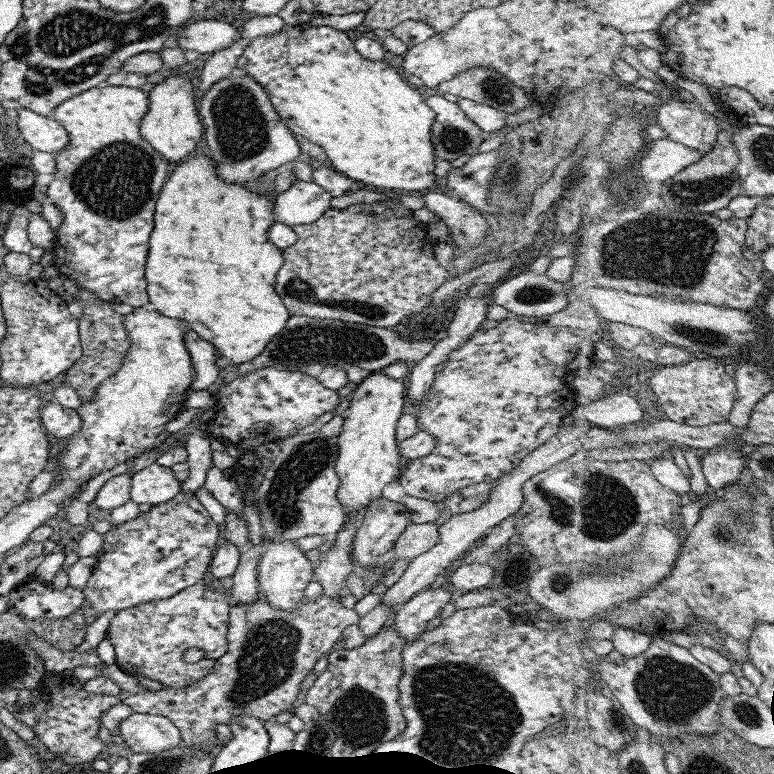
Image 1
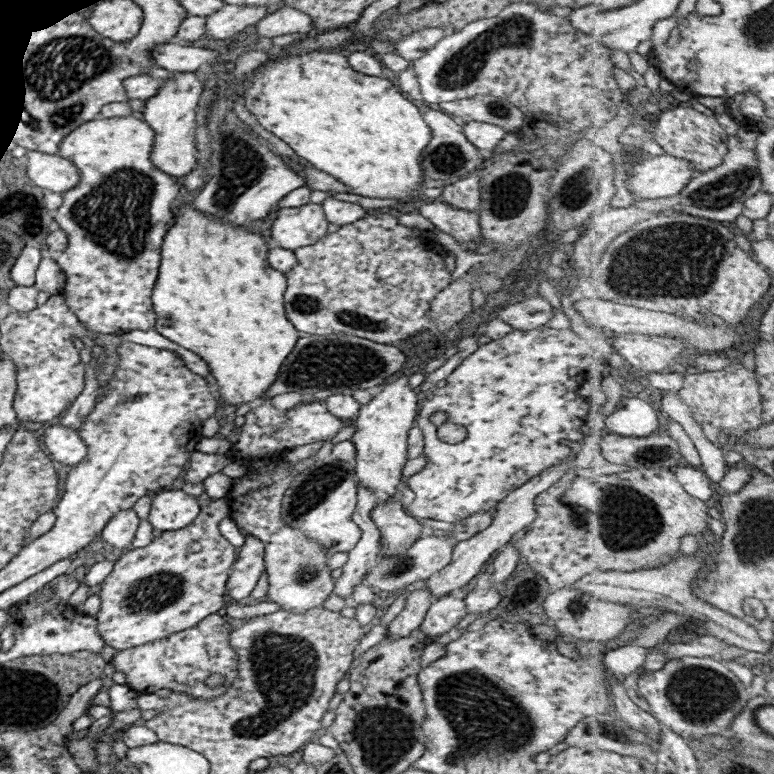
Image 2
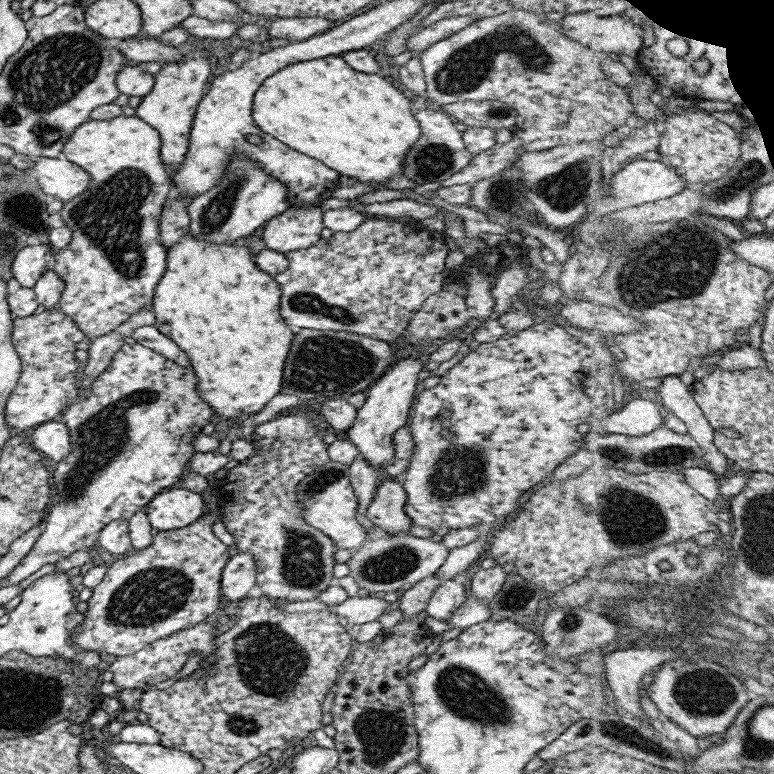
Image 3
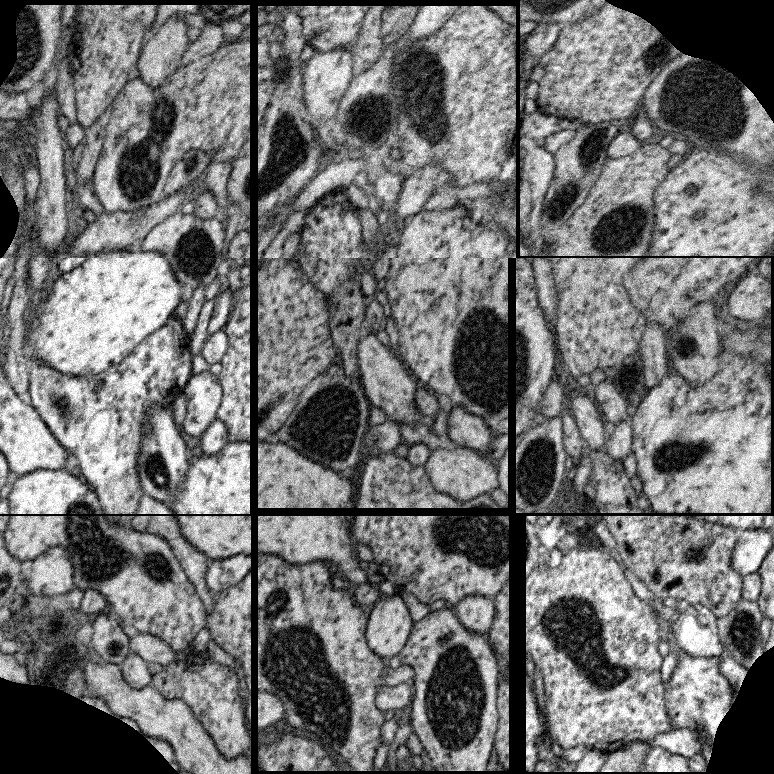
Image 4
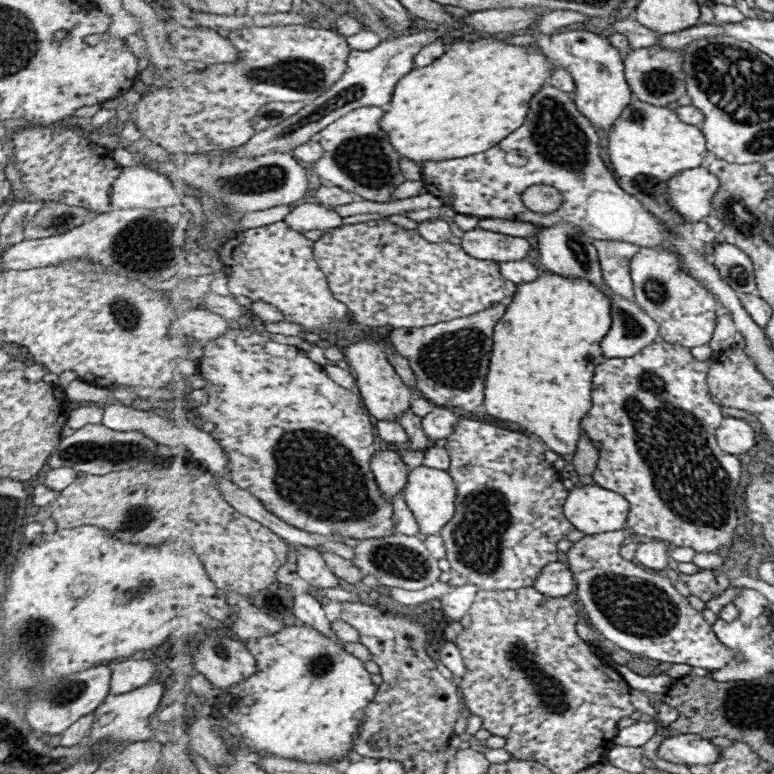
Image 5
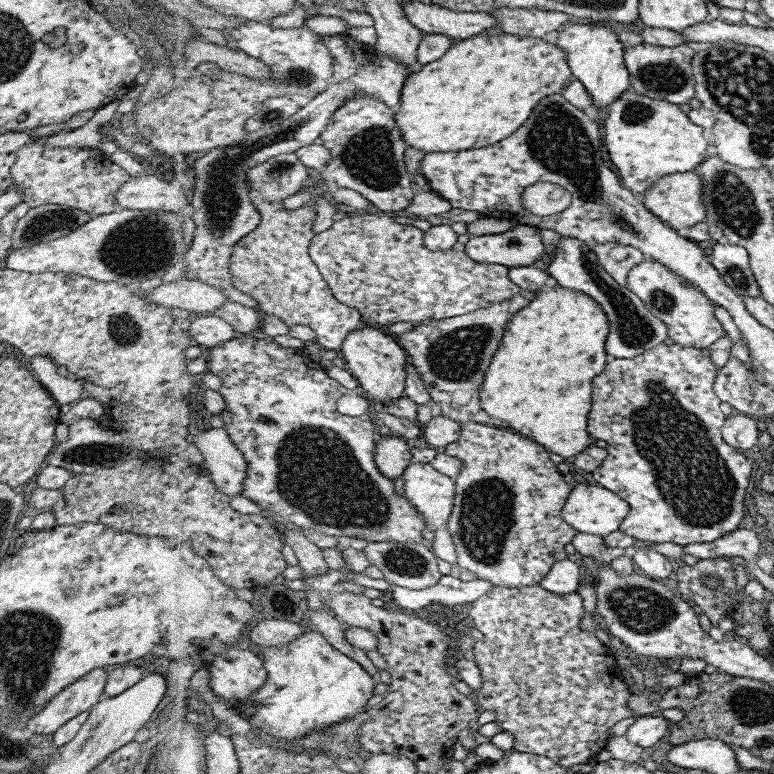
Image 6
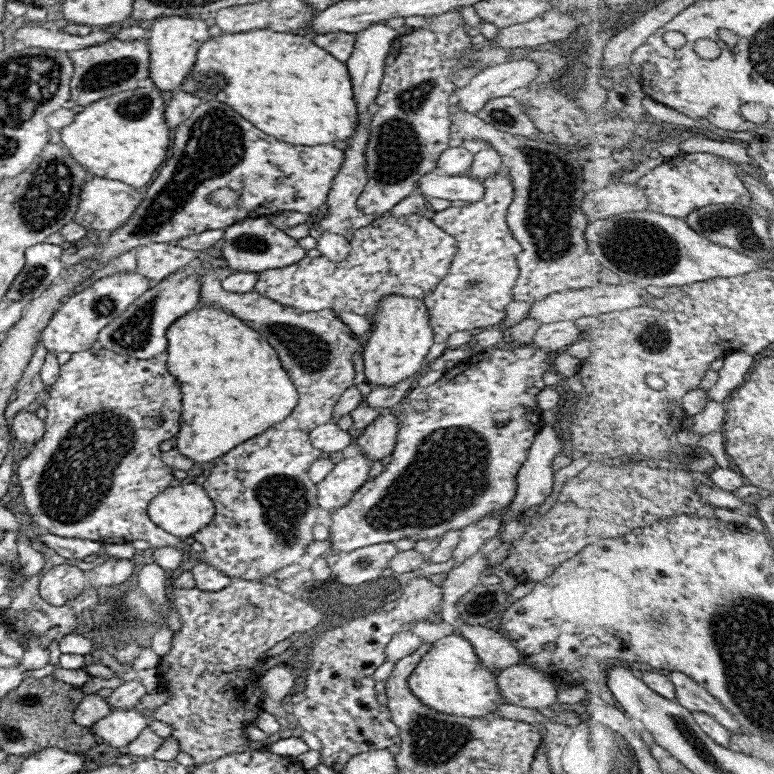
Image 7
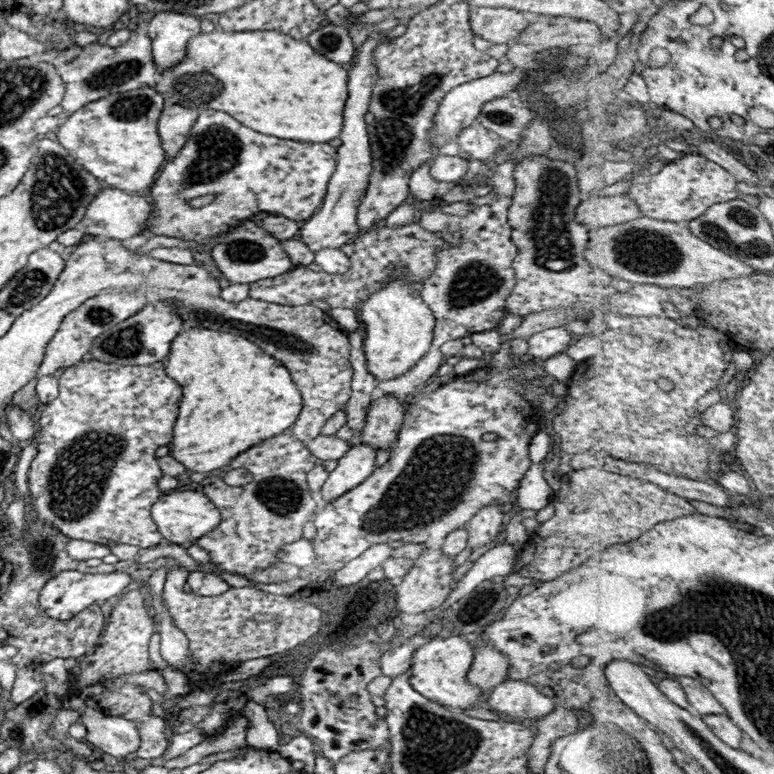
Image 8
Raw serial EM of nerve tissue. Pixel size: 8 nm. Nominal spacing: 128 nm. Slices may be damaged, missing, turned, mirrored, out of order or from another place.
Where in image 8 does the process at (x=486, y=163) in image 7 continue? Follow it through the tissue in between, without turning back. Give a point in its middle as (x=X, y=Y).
(x=477, y=141)

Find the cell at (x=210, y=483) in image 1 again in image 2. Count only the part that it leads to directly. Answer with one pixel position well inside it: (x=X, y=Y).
(x=249, y=565)

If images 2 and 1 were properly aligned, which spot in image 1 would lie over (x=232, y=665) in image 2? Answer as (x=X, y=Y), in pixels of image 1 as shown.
(x=210, y=640)

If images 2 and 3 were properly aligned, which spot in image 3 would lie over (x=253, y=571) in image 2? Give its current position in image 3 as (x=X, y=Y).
(x=253, y=571)

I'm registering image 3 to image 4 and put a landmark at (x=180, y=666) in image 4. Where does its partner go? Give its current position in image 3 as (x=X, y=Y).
(x=47, y=342)

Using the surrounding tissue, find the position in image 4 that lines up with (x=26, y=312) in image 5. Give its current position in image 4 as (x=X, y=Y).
(x=489, y=40)

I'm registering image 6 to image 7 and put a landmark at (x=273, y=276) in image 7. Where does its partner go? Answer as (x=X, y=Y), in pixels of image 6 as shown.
(x=500, y=276)

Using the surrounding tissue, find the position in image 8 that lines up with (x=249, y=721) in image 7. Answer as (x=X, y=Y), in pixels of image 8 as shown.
(x=253, y=726)

